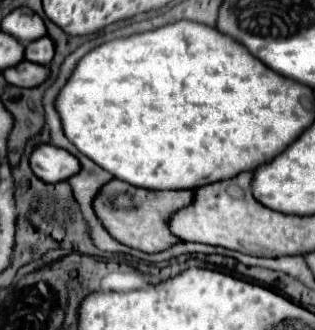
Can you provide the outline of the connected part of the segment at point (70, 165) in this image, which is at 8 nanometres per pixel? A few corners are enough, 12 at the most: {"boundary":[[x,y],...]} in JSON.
{"boundary":[[41,145],[31,169],[45,183],[67,181],[81,163],[65,149]]}

